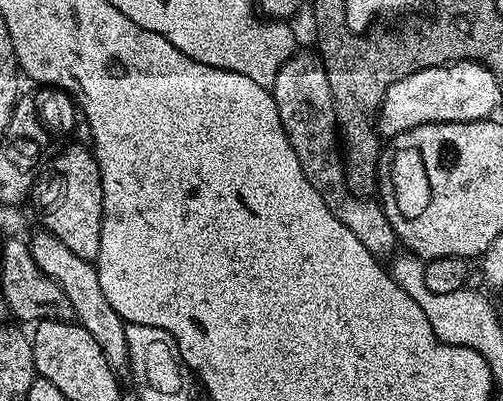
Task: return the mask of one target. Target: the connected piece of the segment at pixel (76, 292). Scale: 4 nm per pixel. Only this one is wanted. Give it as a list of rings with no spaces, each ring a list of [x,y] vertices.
[[[39,232],[35,239],[30,239],[31,255],[45,272],[45,276],[52,278],[69,296],[71,307],[75,309],[74,321],[83,326],[97,344],[101,344],[101,352],[105,352],[105,358],[109,364],[117,371],[122,371],[128,365],[129,344],[125,344],[125,323],[119,313],[105,300],[105,292],[101,292],[101,280],[97,280],[94,261],[77,256],[77,252],[69,252],[61,240],[57,240],[53,235],[46,232]]]

